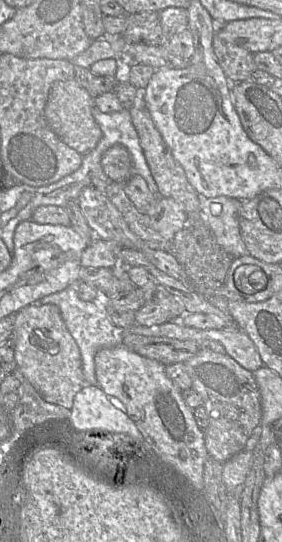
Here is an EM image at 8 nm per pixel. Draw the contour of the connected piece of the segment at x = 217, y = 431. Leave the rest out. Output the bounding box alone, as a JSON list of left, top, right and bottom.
[183,347,261,463]

